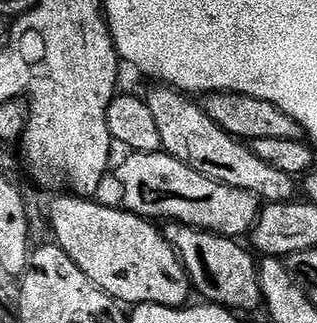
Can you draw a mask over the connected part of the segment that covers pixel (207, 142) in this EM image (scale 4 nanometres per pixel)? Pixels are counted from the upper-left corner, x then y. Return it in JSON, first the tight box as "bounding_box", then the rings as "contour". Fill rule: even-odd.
{"bounding_box":[144,85,295,205],"contour":[[[154,85],[144,98],[148,109],[152,109],[152,118],[156,121],[162,151],[176,157],[184,165],[196,169],[196,173],[204,173],[204,177],[212,177],[229,187],[251,191],[259,200],[266,199],[270,205],[289,203],[295,198],[295,176],[280,173],[280,169],[272,169],[265,161],[260,161],[256,153],[250,150],[245,142],[233,139],[228,132],[220,129],[212,117],[208,117],[201,106],[193,103],[181,90],[165,85]]]}

